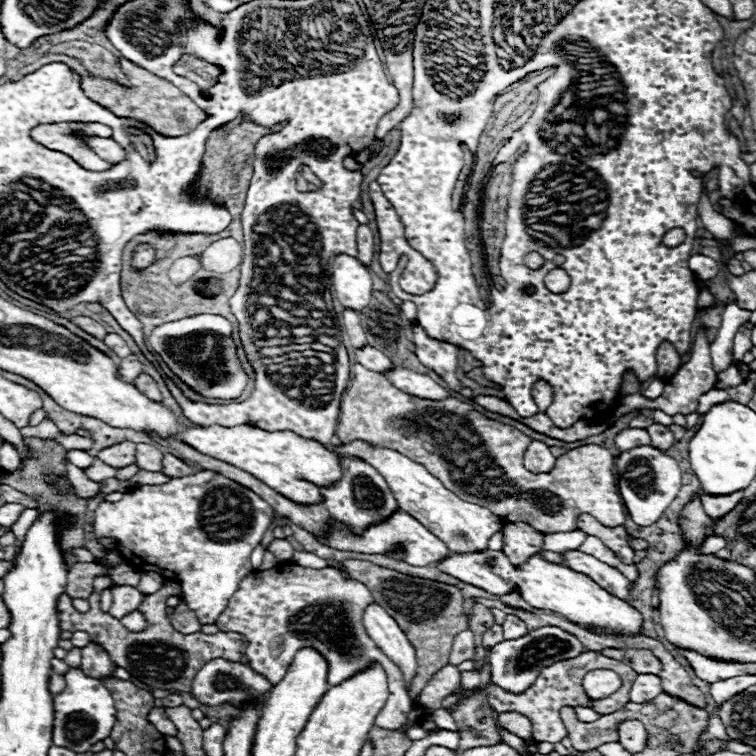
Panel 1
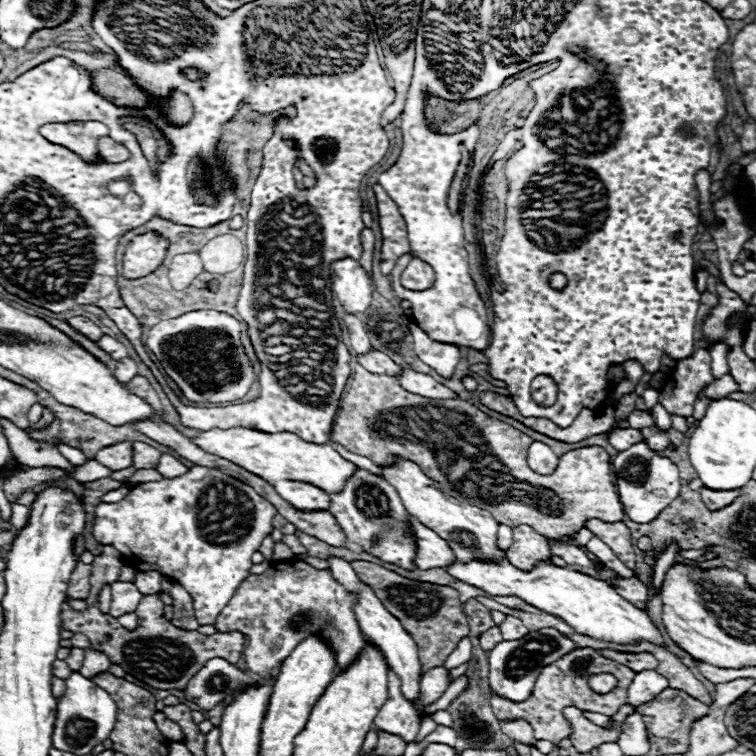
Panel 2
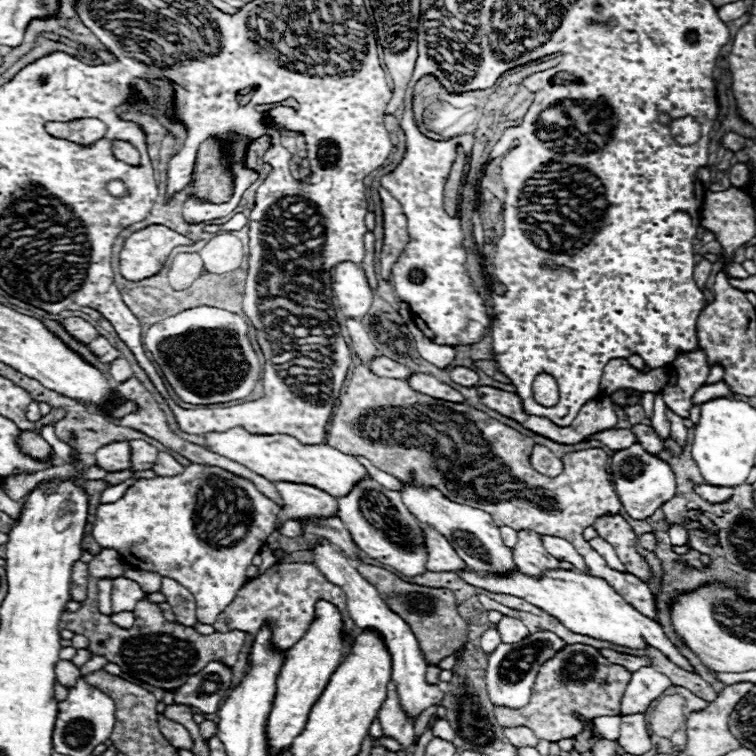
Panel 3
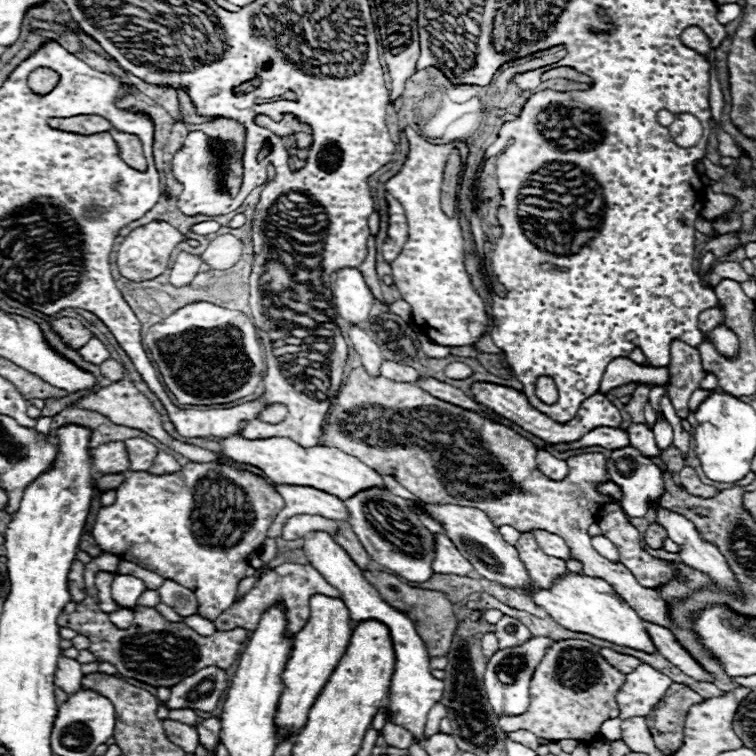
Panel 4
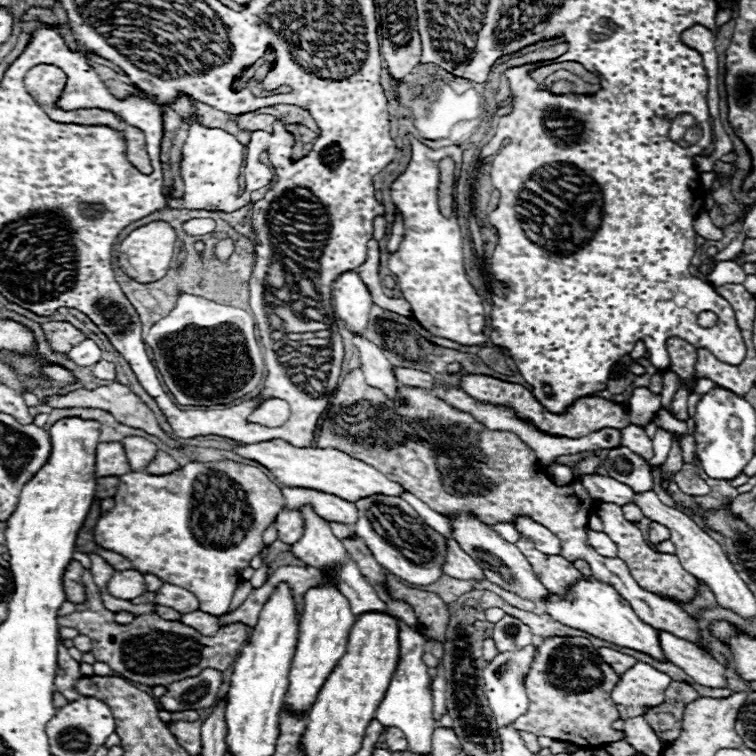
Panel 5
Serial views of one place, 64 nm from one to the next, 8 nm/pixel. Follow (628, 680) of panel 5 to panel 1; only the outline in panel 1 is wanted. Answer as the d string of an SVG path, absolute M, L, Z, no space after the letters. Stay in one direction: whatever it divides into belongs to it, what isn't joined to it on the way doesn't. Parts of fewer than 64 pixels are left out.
M638 674L630 688L630 702L644 704L662 692L662 680L656 674Z

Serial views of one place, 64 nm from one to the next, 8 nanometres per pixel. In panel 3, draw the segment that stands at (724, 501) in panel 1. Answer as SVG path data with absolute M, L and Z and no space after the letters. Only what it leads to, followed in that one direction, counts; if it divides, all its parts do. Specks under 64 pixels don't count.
M696 484L694 486L696 494L700 494L704 500L708 502L722 502L726 498L732 496L732 488L724 488L724 486L708 486L708 484Z

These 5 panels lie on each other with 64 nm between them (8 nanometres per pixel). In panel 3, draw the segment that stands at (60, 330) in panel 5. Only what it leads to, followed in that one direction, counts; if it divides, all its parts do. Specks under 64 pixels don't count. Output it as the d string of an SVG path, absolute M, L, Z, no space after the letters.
M74 316L72 318L64 318L64 320L60 320L60 324L80 344L90 344L94 338L98 338L96 328L92 324L88 324L86 320L82 320L82 318L74 318Z

